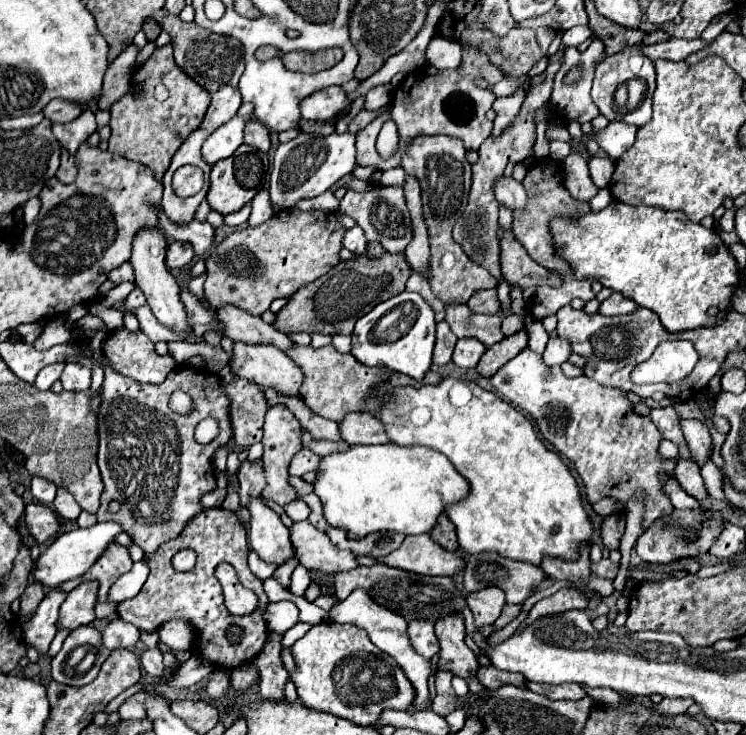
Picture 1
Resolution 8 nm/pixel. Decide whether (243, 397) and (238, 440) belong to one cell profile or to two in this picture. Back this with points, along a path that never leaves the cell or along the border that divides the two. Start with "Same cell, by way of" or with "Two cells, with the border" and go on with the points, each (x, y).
Same cell, by way of (234, 412)

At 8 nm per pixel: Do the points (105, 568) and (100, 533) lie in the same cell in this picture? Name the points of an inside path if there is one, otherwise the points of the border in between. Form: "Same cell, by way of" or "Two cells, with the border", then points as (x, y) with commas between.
Two cells, with the border (62, 585), (62, 583), (69, 580), (83, 577), (95, 565), (95, 562), (98, 562), (99, 558), (106, 554), (107, 548), (115, 542)

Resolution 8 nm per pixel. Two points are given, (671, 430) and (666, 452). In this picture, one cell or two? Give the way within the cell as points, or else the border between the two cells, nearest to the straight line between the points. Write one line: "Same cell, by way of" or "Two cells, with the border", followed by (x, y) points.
Two cells, with the border (662, 439), (670, 440), (671, 442), (673, 442), (673, 444), (676, 444), (678, 446), (678, 457)

